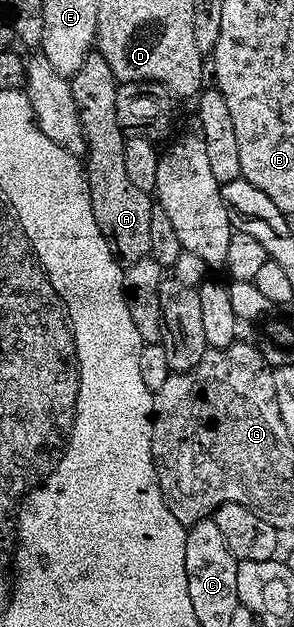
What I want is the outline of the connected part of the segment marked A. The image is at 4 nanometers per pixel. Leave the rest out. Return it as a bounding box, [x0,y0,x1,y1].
[70,52,154,268]

